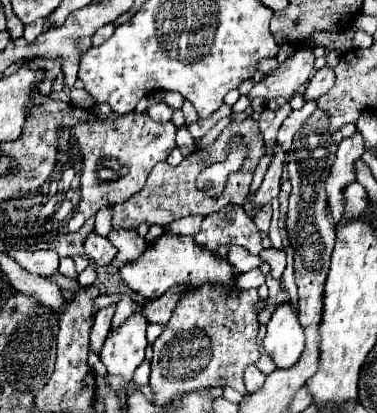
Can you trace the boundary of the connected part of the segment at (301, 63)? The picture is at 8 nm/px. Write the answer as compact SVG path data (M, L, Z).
M299 46L297 52L291 58L287 58L273 74L265 76L263 82L253 86L253 90L249 92L249 100L253 98L271 100L277 96L291 98L309 82L313 74L313 60L315 56L311 46Z

